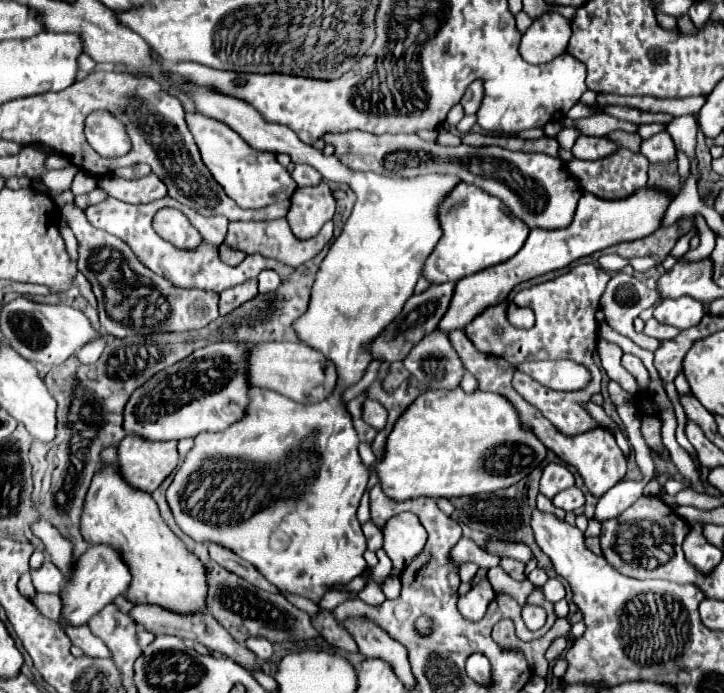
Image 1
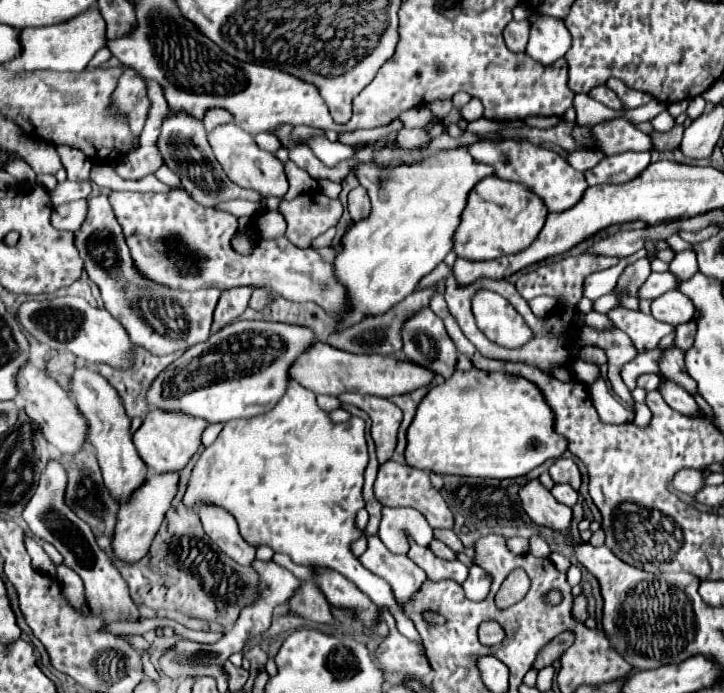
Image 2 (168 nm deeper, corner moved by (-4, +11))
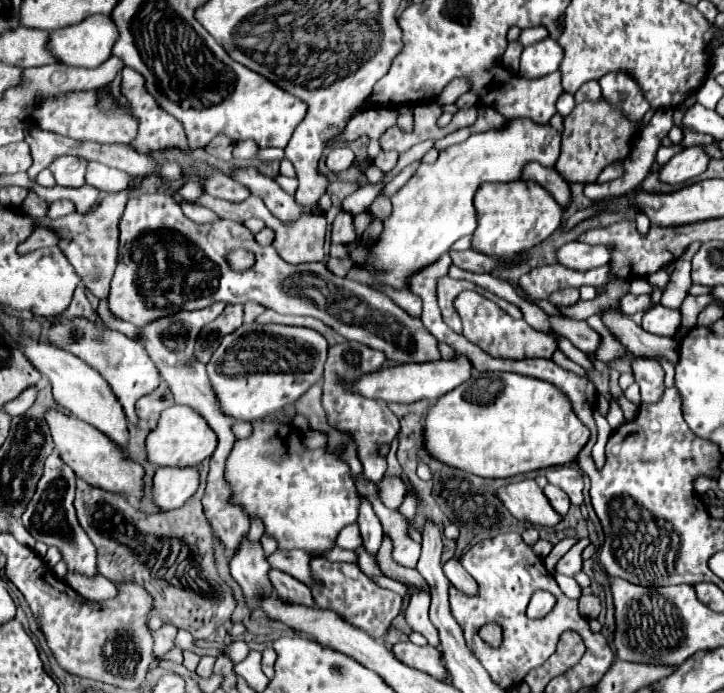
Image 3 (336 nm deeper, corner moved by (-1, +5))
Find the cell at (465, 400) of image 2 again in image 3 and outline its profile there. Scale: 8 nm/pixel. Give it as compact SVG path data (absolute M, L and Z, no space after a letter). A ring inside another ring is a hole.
M518 373L470 377L462 387L442 395L426 413L424 437L428 453L480 477L512 477L554 465L572 463L590 439L570 399L556 385Z

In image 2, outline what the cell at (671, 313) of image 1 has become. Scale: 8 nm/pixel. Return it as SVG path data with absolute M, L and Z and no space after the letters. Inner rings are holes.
M671 289L661 297L653 299L651 313L655 319L677 327L679 323L687 323L693 319L695 307L693 301L689 301L689 297L685 297L679 289Z

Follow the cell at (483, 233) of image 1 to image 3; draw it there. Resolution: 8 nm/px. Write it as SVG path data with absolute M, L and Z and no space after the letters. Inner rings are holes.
M508 181L508 183L484 183L474 205L478 211L478 229L474 231L472 249L484 255L512 257L548 239L562 223L564 207L534 181Z

